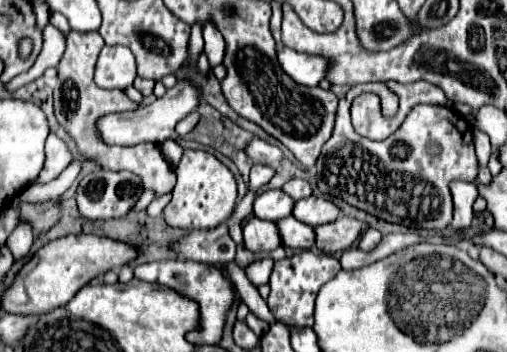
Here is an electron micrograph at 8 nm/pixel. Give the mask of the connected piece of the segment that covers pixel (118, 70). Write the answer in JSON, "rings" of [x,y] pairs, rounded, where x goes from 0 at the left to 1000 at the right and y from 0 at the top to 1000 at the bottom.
{"rings":[[[207,131],[195,153],[187,193],[187,233],[199,250],[235,250],[247,256],[262,239],[266,165],[247,131]]]}

